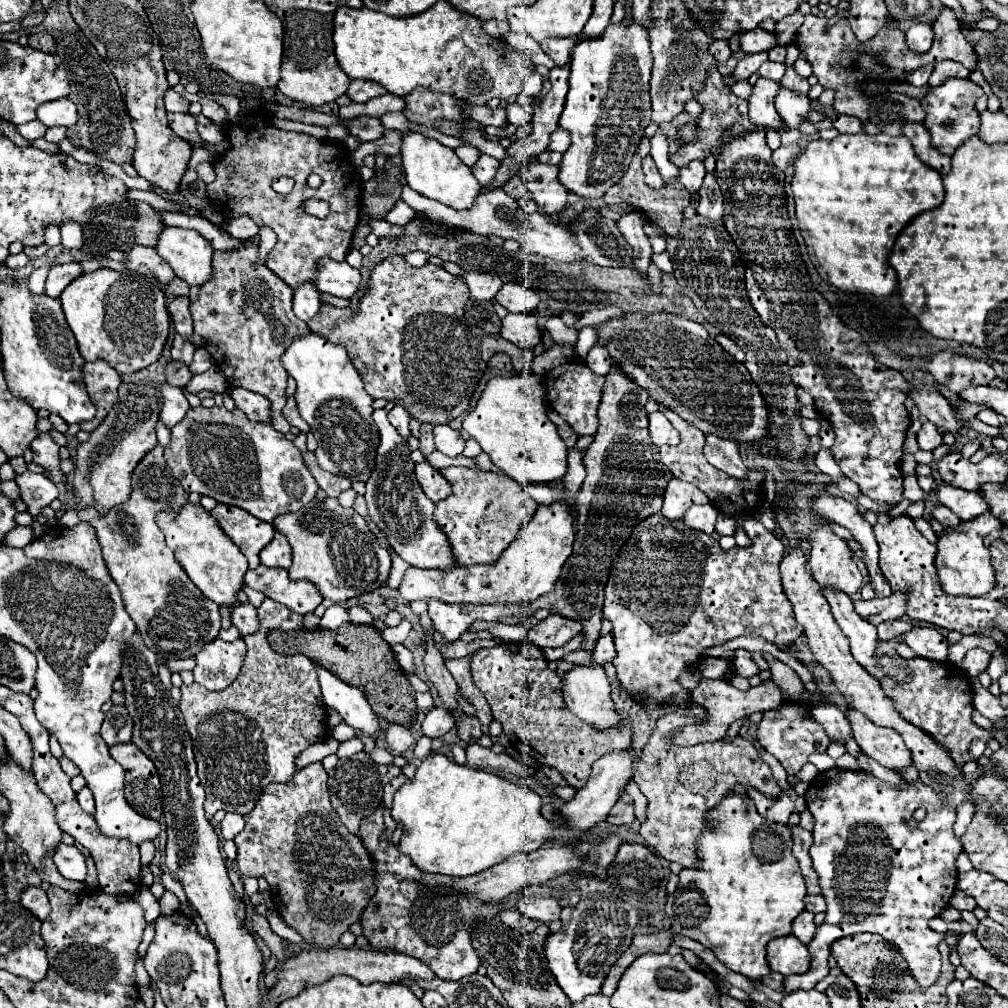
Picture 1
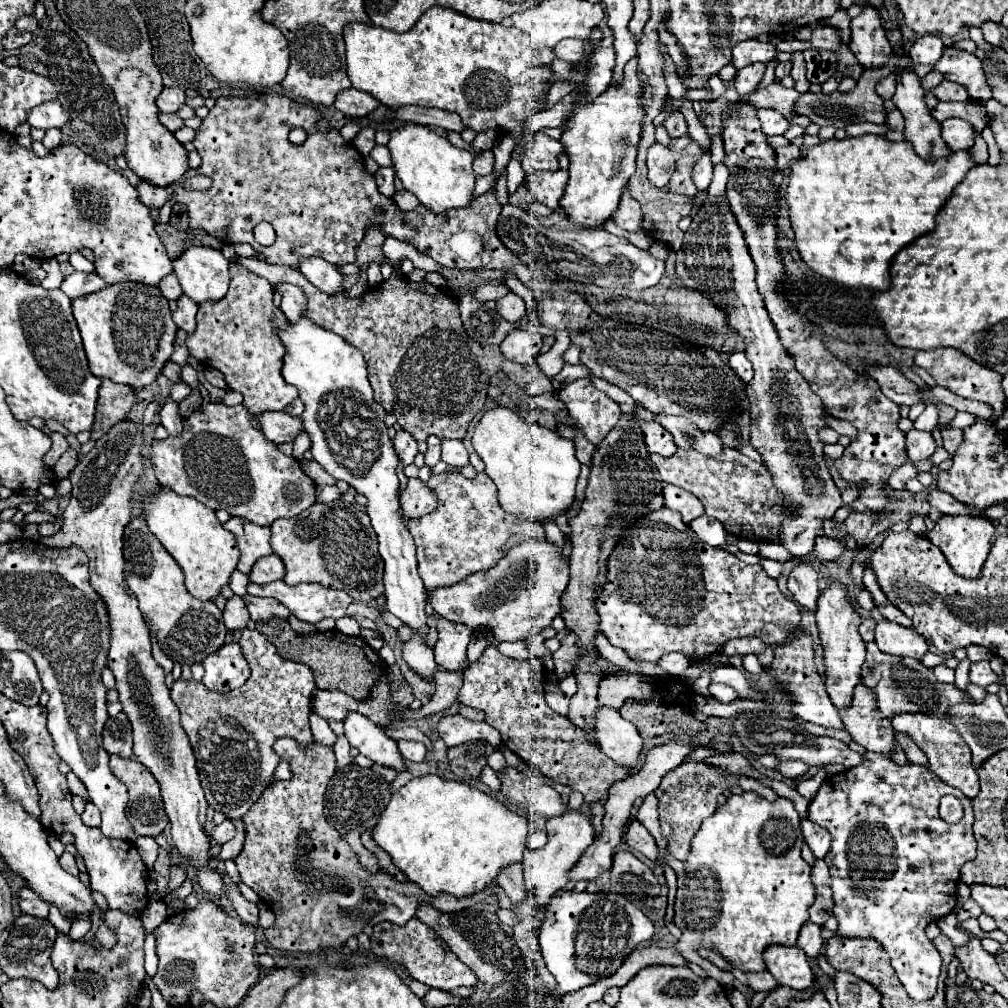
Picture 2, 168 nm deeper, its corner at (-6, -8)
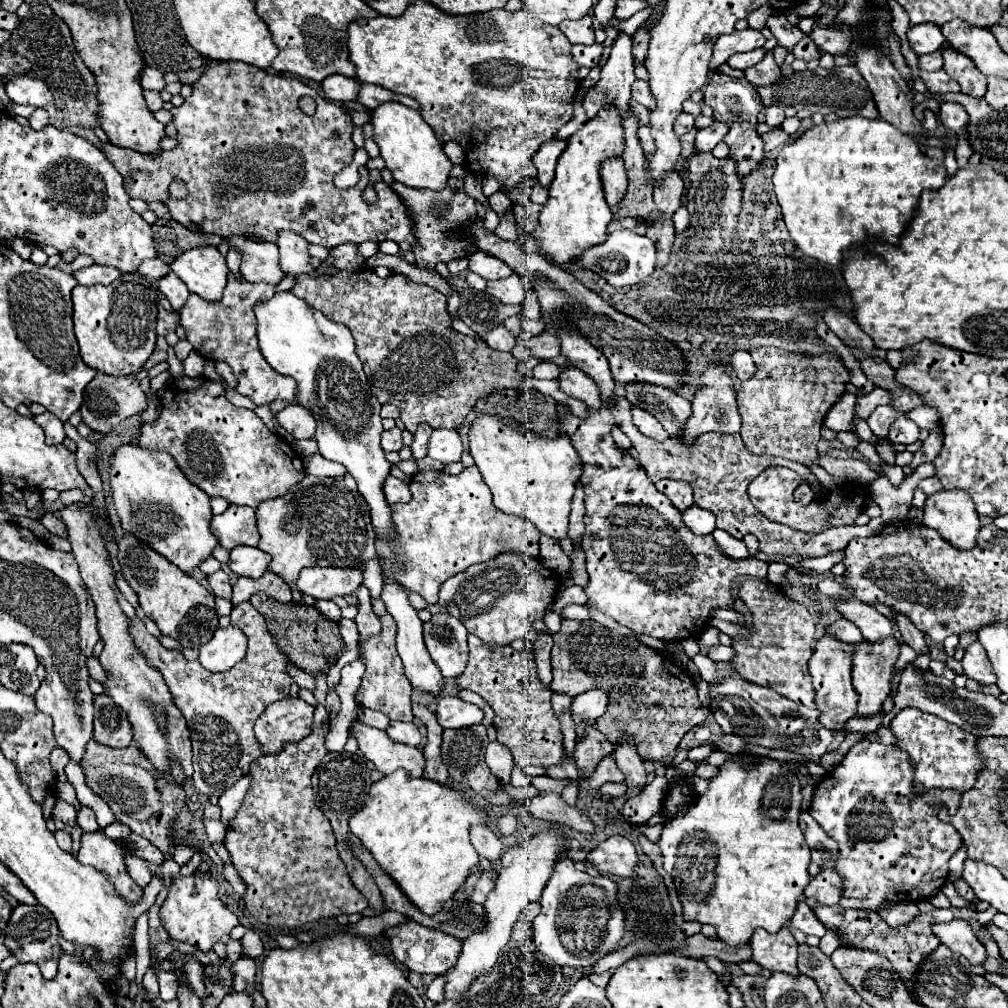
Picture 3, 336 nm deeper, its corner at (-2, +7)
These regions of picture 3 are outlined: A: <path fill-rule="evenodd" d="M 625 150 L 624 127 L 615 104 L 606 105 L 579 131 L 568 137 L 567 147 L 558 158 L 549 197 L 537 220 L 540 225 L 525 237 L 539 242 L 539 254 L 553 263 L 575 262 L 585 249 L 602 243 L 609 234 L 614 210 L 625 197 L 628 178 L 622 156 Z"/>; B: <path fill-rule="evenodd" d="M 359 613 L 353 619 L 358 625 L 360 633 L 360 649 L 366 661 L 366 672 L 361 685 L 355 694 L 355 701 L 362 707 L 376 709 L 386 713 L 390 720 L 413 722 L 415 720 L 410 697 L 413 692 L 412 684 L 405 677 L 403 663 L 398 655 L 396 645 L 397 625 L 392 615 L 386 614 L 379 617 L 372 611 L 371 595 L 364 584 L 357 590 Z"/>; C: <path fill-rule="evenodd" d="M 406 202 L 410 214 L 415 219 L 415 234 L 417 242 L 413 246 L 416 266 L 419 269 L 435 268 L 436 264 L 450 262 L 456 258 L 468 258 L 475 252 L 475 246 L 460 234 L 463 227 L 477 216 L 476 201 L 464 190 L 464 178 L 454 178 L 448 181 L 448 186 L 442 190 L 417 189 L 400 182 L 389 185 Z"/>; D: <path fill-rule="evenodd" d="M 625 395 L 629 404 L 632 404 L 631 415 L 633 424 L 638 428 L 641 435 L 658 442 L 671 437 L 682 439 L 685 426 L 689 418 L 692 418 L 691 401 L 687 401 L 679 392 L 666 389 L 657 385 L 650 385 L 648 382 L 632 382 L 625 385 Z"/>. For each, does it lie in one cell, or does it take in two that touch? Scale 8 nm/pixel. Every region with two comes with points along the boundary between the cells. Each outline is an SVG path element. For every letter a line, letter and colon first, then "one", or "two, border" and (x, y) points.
A: two, border (620, 158), (613, 157), (607, 159), (599, 169), (604, 199), (614, 209)
B: two, border (380, 617), (380, 631), (360, 645)
C: one
D: two, border (633, 406), (639, 406), (649, 412), (669, 436)

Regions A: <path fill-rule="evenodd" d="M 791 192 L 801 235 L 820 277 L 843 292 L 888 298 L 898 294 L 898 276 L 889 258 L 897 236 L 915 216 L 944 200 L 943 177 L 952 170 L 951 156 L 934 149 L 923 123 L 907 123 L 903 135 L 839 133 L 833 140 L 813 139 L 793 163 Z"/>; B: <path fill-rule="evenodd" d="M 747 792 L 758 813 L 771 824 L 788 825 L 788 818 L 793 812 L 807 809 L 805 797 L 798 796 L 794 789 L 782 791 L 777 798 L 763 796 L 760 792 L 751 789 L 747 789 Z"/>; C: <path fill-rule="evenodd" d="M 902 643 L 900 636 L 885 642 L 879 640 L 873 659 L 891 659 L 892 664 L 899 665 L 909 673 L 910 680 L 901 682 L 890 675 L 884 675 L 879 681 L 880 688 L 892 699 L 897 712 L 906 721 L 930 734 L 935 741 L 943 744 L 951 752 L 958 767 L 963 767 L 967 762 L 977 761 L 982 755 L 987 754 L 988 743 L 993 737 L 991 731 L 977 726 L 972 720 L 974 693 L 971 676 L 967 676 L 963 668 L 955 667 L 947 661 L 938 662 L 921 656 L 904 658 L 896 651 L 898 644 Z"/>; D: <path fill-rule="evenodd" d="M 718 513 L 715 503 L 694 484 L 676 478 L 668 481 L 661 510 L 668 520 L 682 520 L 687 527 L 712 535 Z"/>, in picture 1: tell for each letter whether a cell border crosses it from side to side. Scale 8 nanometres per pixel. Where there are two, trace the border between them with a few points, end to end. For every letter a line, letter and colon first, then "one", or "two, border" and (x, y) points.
A: two, border (903, 134), (911, 143), (915, 155), (943, 176)
B: one
C: one
D: two, border (710, 503), (694, 504), (681, 519)

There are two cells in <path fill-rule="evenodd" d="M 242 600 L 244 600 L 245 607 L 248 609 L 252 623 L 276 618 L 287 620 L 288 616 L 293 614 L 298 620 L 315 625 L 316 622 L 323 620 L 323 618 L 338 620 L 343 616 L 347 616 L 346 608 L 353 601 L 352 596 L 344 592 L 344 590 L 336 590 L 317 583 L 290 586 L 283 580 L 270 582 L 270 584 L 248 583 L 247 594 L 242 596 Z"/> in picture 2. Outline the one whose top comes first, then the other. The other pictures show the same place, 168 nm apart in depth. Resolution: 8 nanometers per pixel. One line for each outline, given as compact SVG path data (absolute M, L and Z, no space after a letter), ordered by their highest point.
M283 580L270 582L270 584L248 583L247 593L251 594L251 596L276 598L276 600L282 602L282 604L288 608L290 614L296 616L298 620L315 625L316 622L323 620L323 618L338 620L343 616L347 616L346 608L348 608L353 601L352 596L344 592L344 590L336 590L335 588L322 586L322 584L317 583L303 583L290 586Z
M247 593L242 596L242 600L244 600L245 607L248 609L252 623L276 618L287 620L290 616L288 608L276 598L251 596Z

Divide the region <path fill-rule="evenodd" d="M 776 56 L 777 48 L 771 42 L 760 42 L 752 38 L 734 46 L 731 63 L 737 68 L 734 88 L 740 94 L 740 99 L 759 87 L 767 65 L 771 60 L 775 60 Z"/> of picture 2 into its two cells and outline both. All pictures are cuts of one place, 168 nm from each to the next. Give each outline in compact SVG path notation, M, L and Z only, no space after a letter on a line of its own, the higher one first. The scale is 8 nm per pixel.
M752 38L734 46L731 63L734 68L741 70L750 64L764 63L764 65L768 65L771 60L776 59L776 56L777 48L774 44Z
M756 63L737 70L734 88L738 91L737 93L740 94L740 99L747 97L753 90L759 87L766 68L767 65L764 65L764 63Z

